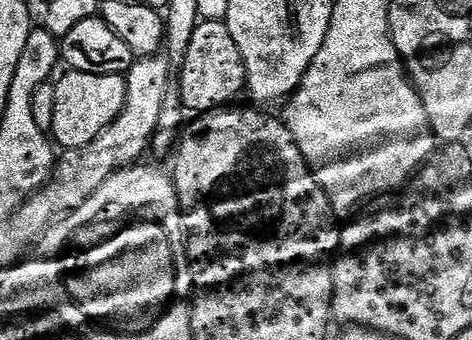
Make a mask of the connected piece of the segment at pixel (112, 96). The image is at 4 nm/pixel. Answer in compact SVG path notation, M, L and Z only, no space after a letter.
M70 70L64 74L55 83L55 121L51 135L58 148L82 147L95 141L102 129L111 126L125 108L125 75L100 75Z

